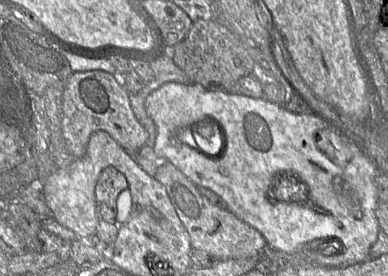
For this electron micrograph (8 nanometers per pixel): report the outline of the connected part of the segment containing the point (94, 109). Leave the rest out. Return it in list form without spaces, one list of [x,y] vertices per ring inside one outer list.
[[[103,70],[72,72],[62,96],[62,134],[69,153],[75,158],[83,157],[91,134],[98,130],[109,133],[129,154],[135,154],[149,138],[131,108],[129,92],[119,75]]]

